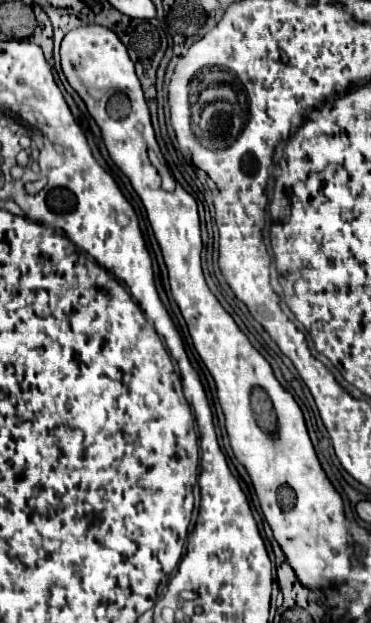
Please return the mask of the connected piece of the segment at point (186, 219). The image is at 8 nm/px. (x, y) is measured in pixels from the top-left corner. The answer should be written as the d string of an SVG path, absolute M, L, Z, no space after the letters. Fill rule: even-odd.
M102 25L76 27L66 33L60 47L60 57L68 83L84 99L90 115L102 129L102 139L112 161L130 179L134 191L146 207L148 221L162 249L164 263L168 265L174 301L186 319L200 359L216 381L218 401L226 417L230 447L234 457L246 467L252 479L262 513L274 531L274 539L280 543L288 563L304 585L324 589L352 579L342 497L332 487L318 463L306 431L304 415L294 397L274 377L270 363L252 347L248 337L240 331L234 319L208 289L202 273L202 237L198 205L194 197L182 187L176 187L174 191L164 191L160 187L160 175L152 163L152 157L162 157L162 153L154 137L144 91L134 63L128 57L126 45L118 39L118 35L114 35L112 29ZM252 385L266 389L274 403L278 417L278 429L274 433L264 433L252 415Z

